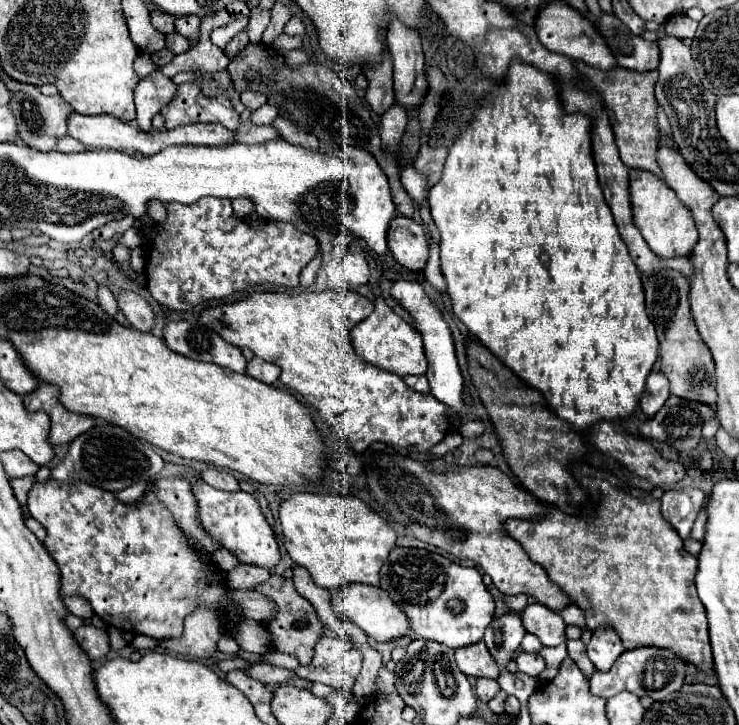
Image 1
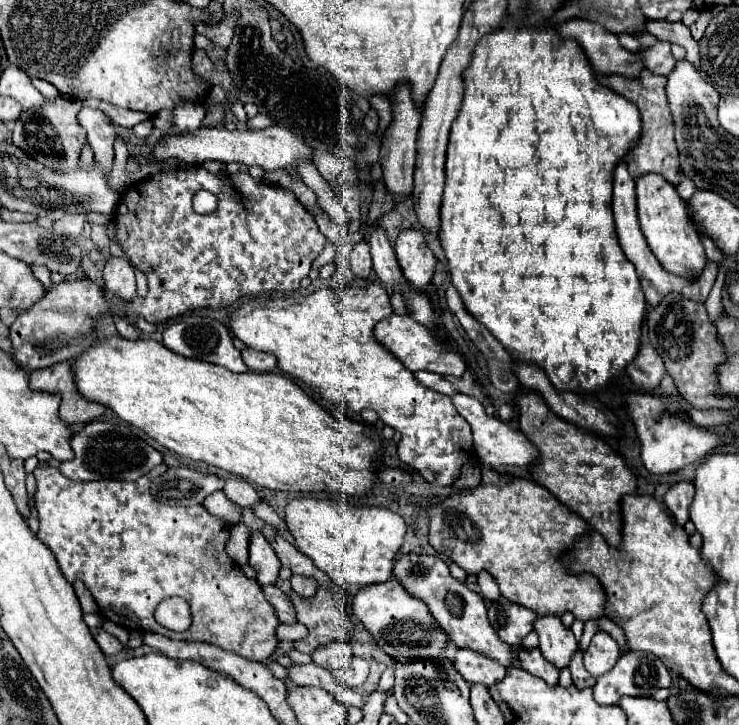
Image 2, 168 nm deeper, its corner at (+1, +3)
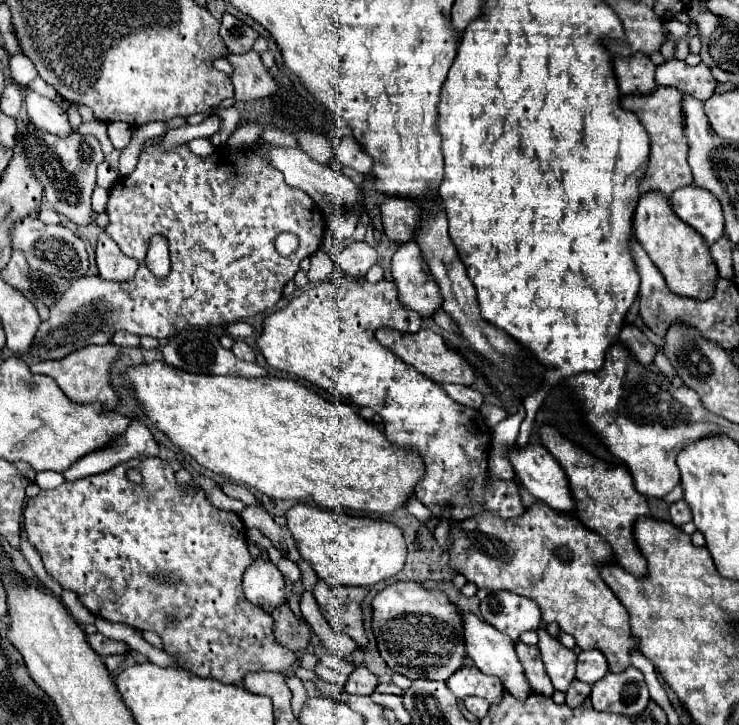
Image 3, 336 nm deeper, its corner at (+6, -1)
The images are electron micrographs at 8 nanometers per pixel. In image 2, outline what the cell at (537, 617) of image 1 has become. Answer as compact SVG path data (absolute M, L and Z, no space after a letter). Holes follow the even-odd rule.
M538 616L534 620L534 632L540 638L540 652L548 656L552 664L556 664L558 668L570 664L570 658L578 648L578 642L572 630L562 624L560 616Z

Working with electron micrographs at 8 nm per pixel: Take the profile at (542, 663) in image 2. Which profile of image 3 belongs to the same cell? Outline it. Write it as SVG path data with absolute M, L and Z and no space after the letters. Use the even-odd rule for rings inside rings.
M517 642L517 656L525 668L525 676L531 684L531 688L537 692L537 694L543 694L543 696L551 696L555 692L547 672L545 672L545 666L543 666L543 660L541 660L541 654L539 654L539 648L537 646L527 646L523 642Z

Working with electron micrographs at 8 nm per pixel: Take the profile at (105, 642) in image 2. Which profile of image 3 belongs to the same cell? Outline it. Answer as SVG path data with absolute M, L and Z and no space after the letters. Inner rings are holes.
M91 634L89 638L89 644L91 644L91 648L99 654L99 656L109 656L109 654L125 654L127 650L129 650L129 646L127 644L123 644L123 642L117 642L117 640L109 640L109 638L105 638L103 634Z

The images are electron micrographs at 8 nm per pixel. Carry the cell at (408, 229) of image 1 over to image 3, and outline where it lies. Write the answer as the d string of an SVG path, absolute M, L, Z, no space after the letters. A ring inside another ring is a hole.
M415 242L397 248L391 260L391 276L399 288L397 298L407 310L417 312L421 318L431 318L443 306L441 290Z

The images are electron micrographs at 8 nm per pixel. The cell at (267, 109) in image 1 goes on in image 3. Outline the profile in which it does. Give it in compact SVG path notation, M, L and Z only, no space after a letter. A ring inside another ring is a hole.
M265 128L263 136L261 136L265 142L269 144L275 144L275 146L283 146L283 148L295 148L297 146L297 140L291 136L291 134L285 134L281 130L275 130L275 128Z

